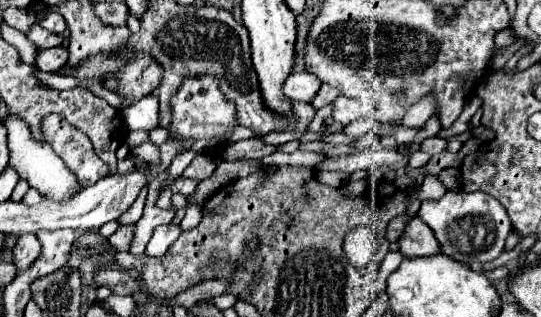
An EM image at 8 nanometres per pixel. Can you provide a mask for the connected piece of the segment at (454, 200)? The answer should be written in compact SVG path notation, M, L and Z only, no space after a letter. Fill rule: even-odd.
M450 190L440 200L424 200L418 218L422 218L436 234L436 240L442 246L442 254L466 262L466 264L482 264L498 258L504 250L504 240L512 232L512 224L504 206L486 192L464 192ZM456 226L460 230L456 238Z

